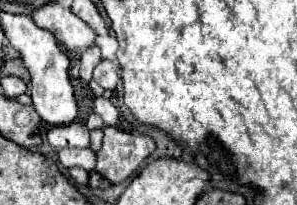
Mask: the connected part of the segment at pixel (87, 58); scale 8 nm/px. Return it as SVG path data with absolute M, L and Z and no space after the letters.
M91 46L89 50L85 50L81 54L81 74L79 74L79 78L83 82L89 82L91 80L91 72L97 66L99 60L101 60L101 54L99 54L99 48L97 46Z

